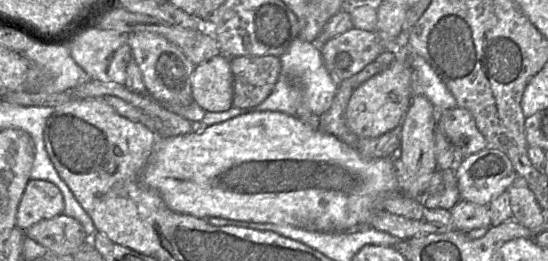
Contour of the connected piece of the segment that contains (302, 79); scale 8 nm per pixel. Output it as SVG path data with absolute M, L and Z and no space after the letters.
M296 38L279 58L281 62L280 75L271 94L262 103L246 109L232 106L224 112L206 112L202 123L210 126L242 114L257 111L282 112L298 119L303 114L313 113L320 116L326 112L332 104L338 82L331 77L325 67L320 45L316 42L307 42Z

